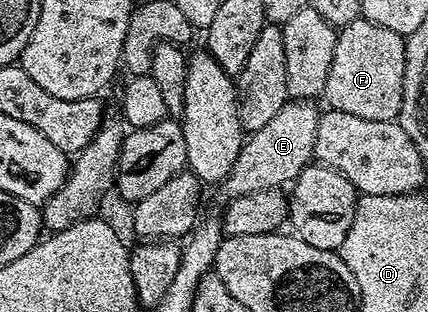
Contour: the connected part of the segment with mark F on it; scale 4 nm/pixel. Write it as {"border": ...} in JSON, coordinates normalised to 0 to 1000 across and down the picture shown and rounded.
{"border":[[[855,61],[818,67],[790,96],[783,122],[778,202],[769,215],[759,288],[762,333],[853,381],[925,385],[942,327],[949,199],[951,151],[935,109]]]}

